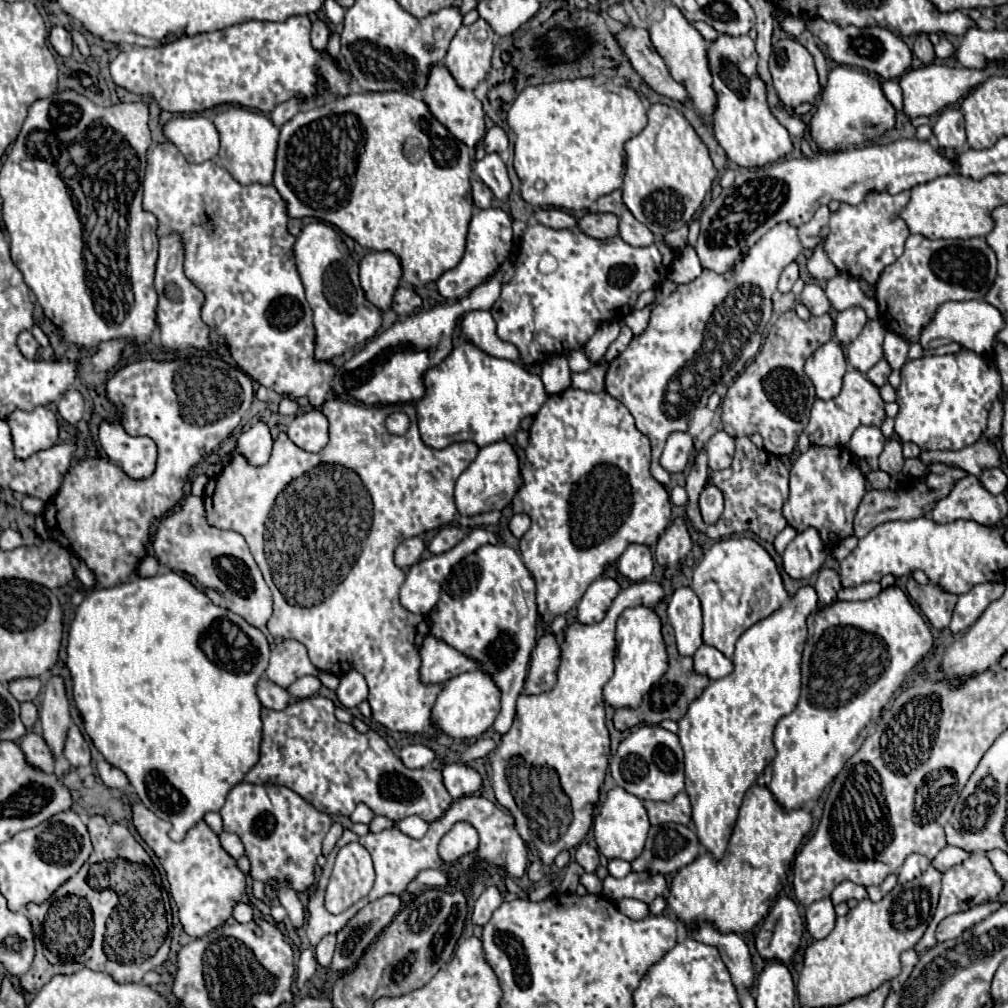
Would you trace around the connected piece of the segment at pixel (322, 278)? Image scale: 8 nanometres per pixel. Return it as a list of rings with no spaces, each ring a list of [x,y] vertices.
[[[311,222],[297,236],[293,252],[301,282],[305,286],[307,302],[313,310],[315,358],[319,362],[331,360],[373,338],[381,328],[381,310],[365,300],[365,292],[359,284],[359,266],[351,258],[339,232],[331,224]]]

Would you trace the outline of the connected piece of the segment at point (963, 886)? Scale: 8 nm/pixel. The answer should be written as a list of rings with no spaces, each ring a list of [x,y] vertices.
[[[973,854],[965,862],[961,862],[957,866],[951,866],[947,872],[943,872],[943,888],[941,888],[939,906],[937,906],[935,914],[933,914],[929,927],[935,928],[949,914],[963,912],[963,910],[969,910],[969,908],[985,904],[985,902],[995,902],[999,892],[1003,890],[1003,886],[1005,886],[1005,882],[993,870],[993,864],[989,862],[989,858],[985,854]]]

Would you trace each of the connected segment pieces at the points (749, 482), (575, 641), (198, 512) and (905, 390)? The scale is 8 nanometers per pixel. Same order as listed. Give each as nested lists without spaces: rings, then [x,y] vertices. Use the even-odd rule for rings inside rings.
[[[747,436],[735,439],[735,454],[731,466],[713,474],[713,484],[723,492],[723,498],[725,498],[725,512],[717,520],[717,526],[707,526],[697,508],[697,498],[705,486],[705,468],[707,468],[707,454],[705,454],[705,450],[701,450],[695,456],[695,462],[687,474],[687,484],[685,484],[685,490],[689,494],[687,518],[693,522],[693,526],[715,540],[719,540],[723,536],[731,536],[733,532],[749,530],[749,532],[755,532],[759,538],[773,542],[773,538],[787,526],[781,508],[789,496],[789,470],[781,458],[775,454],[769,454],[765,449],[757,448]],[[735,512],[745,514],[743,520],[747,520],[747,524],[729,524],[729,516]],[[723,524],[729,524],[729,526],[719,528]]]
[[[635,582],[621,590],[611,602],[605,618],[599,624],[587,626],[573,622],[565,628],[561,642],[561,664],[557,670],[557,684],[551,692],[539,696],[519,696],[517,714],[511,730],[501,738],[493,758],[493,792],[501,806],[505,806],[515,822],[525,844],[535,850],[543,864],[553,864],[561,850],[571,850],[581,844],[593,826],[593,810],[599,802],[599,788],[605,780],[609,760],[609,732],[605,726],[605,704],[603,686],[613,676],[613,650],[615,650],[615,622],[625,608],[647,606],[655,608],[665,598],[661,584],[657,582]]]
[[[190,494],[181,508],[161,520],[153,542],[161,566],[197,578],[203,588],[213,588],[227,598],[227,608],[255,628],[263,628],[273,612],[271,590],[255,564],[245,538],[233,530],[219,530],[207,524],[203,498]]]
[[[975,352],[911,360],[901,370],[895,432],[903,442],[915,442],[921,450],[961,450],[979,440],[987,412],[999,396],[1003,396],[1003,384],[995,364]]]

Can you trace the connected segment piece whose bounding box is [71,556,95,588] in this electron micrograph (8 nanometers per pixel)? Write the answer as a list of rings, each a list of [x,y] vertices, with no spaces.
[[[71,558],[71,564],[75,566],[75,572],[77,572],[77,578],[87,586],[87,588],[93,588],[95,586],[95,578],[93,578],[93,574],[91,574],[91,570],[79,560],[79,558]]]

